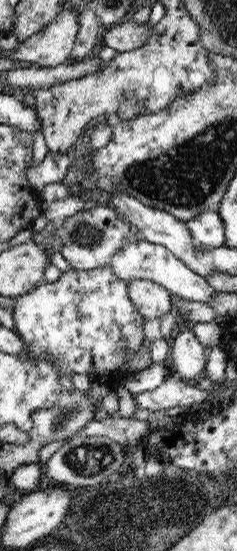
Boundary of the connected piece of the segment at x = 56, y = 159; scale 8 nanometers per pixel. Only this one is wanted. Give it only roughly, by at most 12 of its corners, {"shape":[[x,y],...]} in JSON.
{"shape":[[48,151],[25,170],[28,184],[41,193],[64,179],[67,154]]}

